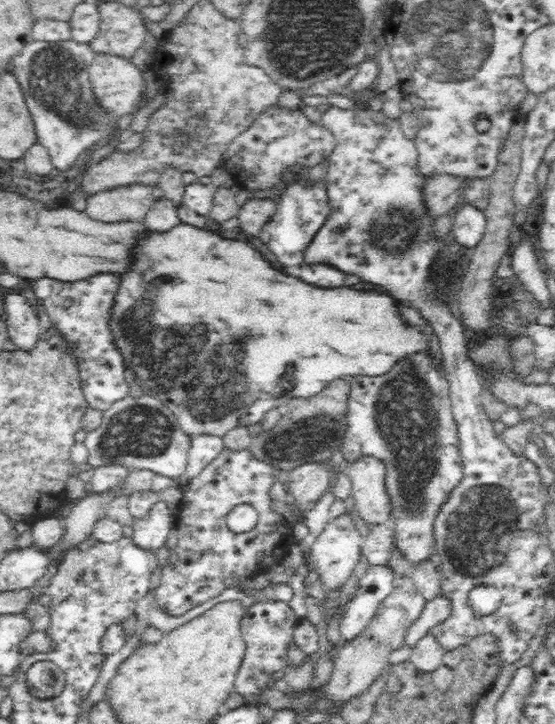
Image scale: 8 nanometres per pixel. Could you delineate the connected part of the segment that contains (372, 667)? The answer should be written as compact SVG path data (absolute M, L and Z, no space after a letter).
M409 574L394 578L393 583L390 594L379 604L376 616L370 620L366 630L337 649L330 680L327 685L319 687L327 698L348 702L358 694L366 693L387 666L391 653L405 646L406 630L418 618L427 600L415 589Z

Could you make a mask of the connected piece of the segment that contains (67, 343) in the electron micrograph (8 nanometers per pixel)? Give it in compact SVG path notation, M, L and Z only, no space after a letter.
M99 271L98 274L74 282L42 276L30 282L35 296L44 305L49 320L56 327L59 336L62 336L63 346L74 357L83 398L89 407L100 412L109 410L117 401L129 396L130 374L121 350L111 337L113 308L120 290L118 286L124 281L120 280L124 276L118 274L122 273Z

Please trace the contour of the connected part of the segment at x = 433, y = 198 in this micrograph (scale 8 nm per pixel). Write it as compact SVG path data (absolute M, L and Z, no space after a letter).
M432 174L425 180L425 199L429 210L438 217L458 205L458 198L462 192L462 184L468 182L466 176L455 174Z

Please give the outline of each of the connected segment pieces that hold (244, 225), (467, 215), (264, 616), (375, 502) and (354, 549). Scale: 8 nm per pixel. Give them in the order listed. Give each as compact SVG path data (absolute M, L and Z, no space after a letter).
M249 197L246 203L239 208L237 218L238 230L258 238L269 218L277 212L277 202L272 199L255 199Z
M465 203L457 210L450 227L456 242L465 248L474 248L484 236L486 218L483 211Z
M280 601L255 602L246 612L241 622L241 633L248 643L248 650L236 677L235 692L246 698L247 707L260 707L256 703L266 688L272 687L272 673L284 670L289 664L287 652L295 644L293 632L298 621L287 603Z
M362 456L347 472L355 509L368 526L385 524L390 518L390 497L386 494L386 468L378 459Z
M348 514L340 515L332 519L324 528L324 531L316 538L316 542L308 551L308 568L309 571L318 573L322 580L323 590L331 597L334 597L344 586L344 582L352 576L354 566L357 566L360 558L360 546L362 538L358 533L354 522Z

